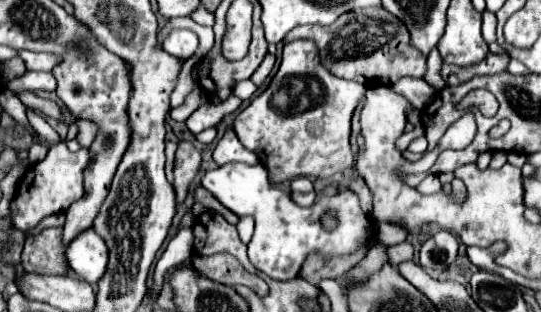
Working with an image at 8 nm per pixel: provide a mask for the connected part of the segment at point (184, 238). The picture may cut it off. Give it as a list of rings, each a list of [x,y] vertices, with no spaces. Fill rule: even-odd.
[[[192,227],[188,229],[182,229],[180,233],[176,233],[172,237],[172,241],[168,243],[164,255],[160,257],[160,261],[156,263],[156,271],[154,271],[154,279],[156,279],[156,287],[154,291],[158,293],[162,289],[162,277],[164,277],[164,271],[170,269],[172,265],[184,261],[192,257]]]

